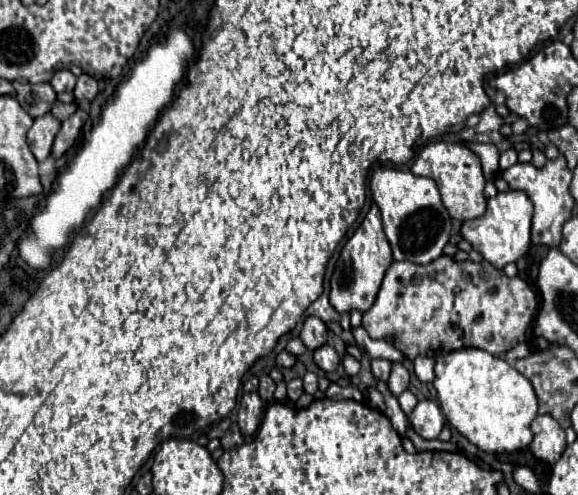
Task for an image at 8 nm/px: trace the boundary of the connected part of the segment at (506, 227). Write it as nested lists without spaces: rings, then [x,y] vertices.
[[[507,190],[499,192],[495,198],[487,200],[487,210],[481,218],[463,222],[461,234],[465,240],[471,242],[475,250],[483,254],[487,262],[493,262],[499,270],[509,264],[517,262],[531,244],[531,216],[533,216],[533,202],[529,202],[529,196],[521,190]]]

